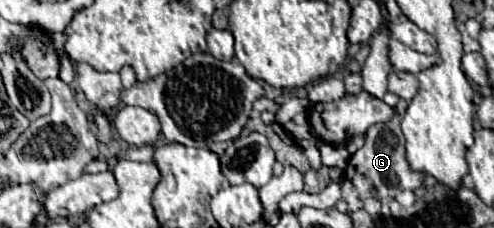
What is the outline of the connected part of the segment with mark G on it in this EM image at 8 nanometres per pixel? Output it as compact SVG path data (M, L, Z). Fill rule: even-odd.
M396 113L392 117L392 121L388 123L378 123L378 125L372 125L366 133L366 143L362 149L358 149L352 157L350 157L350 165L356 169L354 177L346 177L342 181L342 189L344 189L344 199L348 203L348 211L358 211L362 209L362 203L364 203L364 195L370 195L370 187L376 187L378 189L378 197L380 199L386 199L386 197L396 197L400 191L416 191L420 185L422 185L422 179L424 175L422 173L416 173L408 167L406 163L406 157L404 157L404 135L400 131L400 115Z

